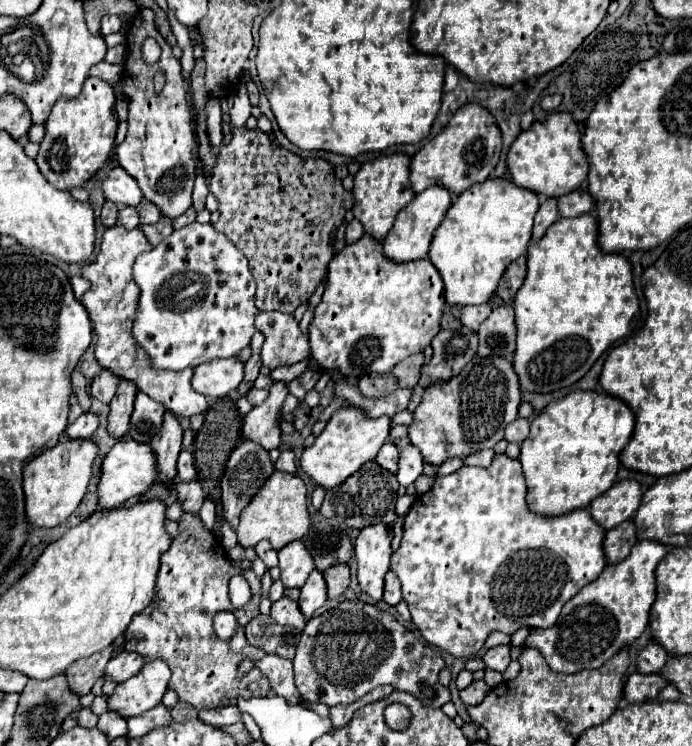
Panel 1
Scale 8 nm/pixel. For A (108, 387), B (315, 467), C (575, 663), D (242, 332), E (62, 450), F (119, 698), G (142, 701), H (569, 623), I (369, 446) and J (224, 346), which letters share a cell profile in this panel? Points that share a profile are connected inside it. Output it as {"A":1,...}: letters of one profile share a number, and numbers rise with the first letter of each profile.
{"A":1,"B":2,"C":3,"D":4,"E":5,"F":6,"G":6,"H":3,"I":2,"J":4}

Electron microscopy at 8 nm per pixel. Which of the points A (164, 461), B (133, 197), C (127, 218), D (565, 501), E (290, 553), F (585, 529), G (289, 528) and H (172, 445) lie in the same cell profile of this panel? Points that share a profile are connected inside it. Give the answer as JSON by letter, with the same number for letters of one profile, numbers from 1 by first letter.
{"A":1,"B":2,"C":3,"D":4,"E":5,"F":6,"G":7,"H":1}

